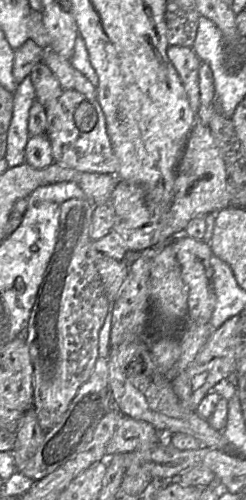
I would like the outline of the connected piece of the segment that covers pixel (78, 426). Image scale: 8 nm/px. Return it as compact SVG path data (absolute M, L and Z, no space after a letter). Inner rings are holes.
M99 356L89 380L78 390L60 421L44 433L35 455L20 472L37 481L57 470L92 440L97 425L109 410L111 410L111 401L108 359Z

